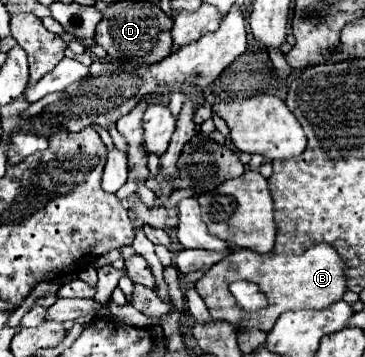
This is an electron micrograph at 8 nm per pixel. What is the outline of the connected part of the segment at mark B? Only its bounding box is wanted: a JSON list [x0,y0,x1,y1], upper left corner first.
[195,243,347,331]

